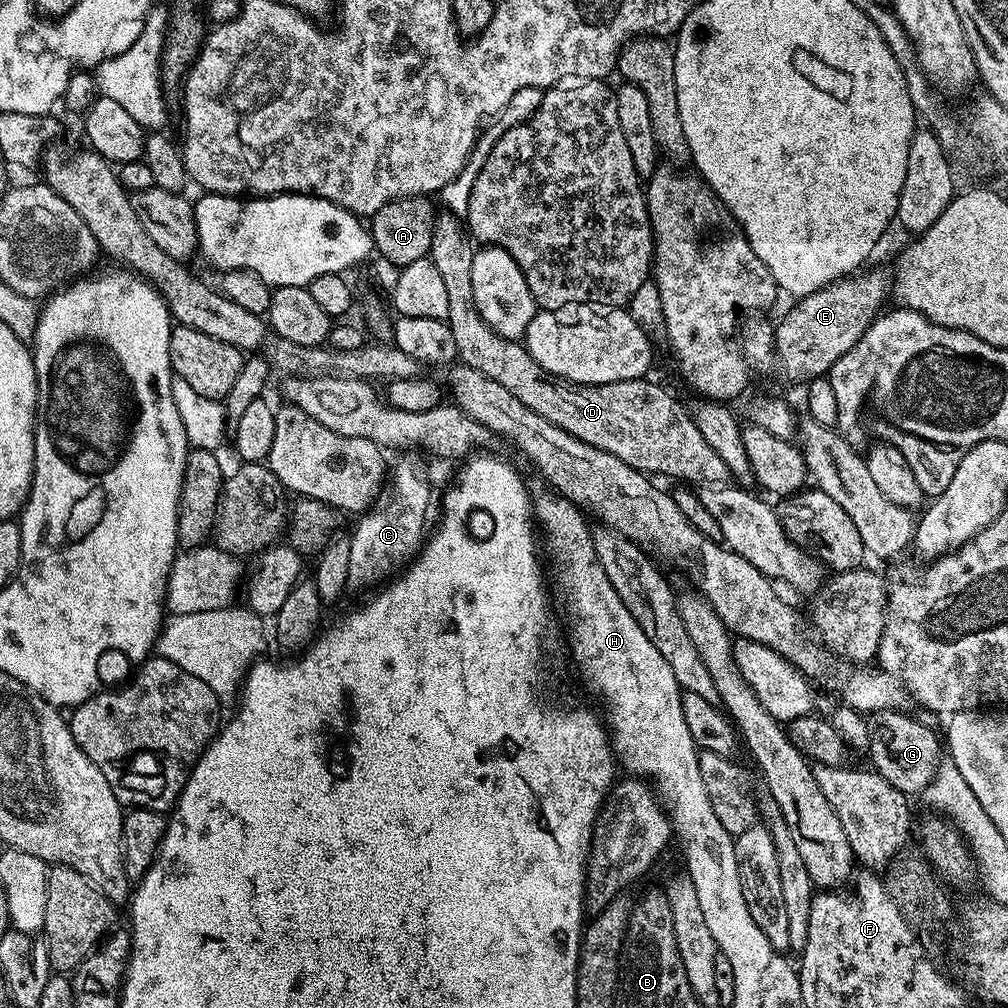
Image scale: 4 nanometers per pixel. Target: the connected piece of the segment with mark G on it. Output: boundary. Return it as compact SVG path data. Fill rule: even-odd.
M907 711L871 713L867 751L872 752L871 767L880 777L890 782L890 786L894 786L899 792L913 794L912 792L926 791L931 784L933 787L941 771L942 740L941 737L940 740L936 737L936 732L930 725L908 715Z

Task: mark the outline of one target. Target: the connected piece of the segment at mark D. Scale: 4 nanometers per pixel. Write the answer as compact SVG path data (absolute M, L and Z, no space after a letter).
M447 210L441 211L434 222L434 238L432 239L432 251L430 259L434 262L434 266L438 266L438 274L442 274L442 283L446 286L446 310L448 311L448 325L450 326L450 334L454 334L454 346L459 363L470 366L474 370L482 370L482 374L486 374L486 378L494 378L494 382L506 386L506 390L510 390L510 394L514 394L514 398L518 398L518 402L522 402L522 406L530 406L530 410L534 410L534 414L542 414L542 418L546 418L546 422L554 422L554 426L558 426L562 430L566 430L570 434L574 434L574 438L578 438L582 442L586 442L595 448L606 450L610 454L614 454L618 458L622 458L622 462L626 462L626 466L636 468L639 472L645 474L653 474L652 472L661 472L664 476L677 476L677 481L687 482L692 486L703 486L706 484L722 484L729 479L728 467L726 462L722 462L722 458L718 458L718 454L714 450L714 446L710 446L710 442L706 442L706 438L702 438L702 430L698 430L698 426L692 420L692 412L684 409L666 389L660 384L651 384L648 378L632 381L610 382L606 385L582 385L573 384L562 377L555 376L554 373L547 372L542 366L534 360L528 353L523 343L515 340L507 340L502 338L496 331L491 328L482 318L482 314L478 314L478 306L474 302L474 286L470 283L470 266L474 266L474 244L470 239L470 233L466 227L465 221L461 217Z

